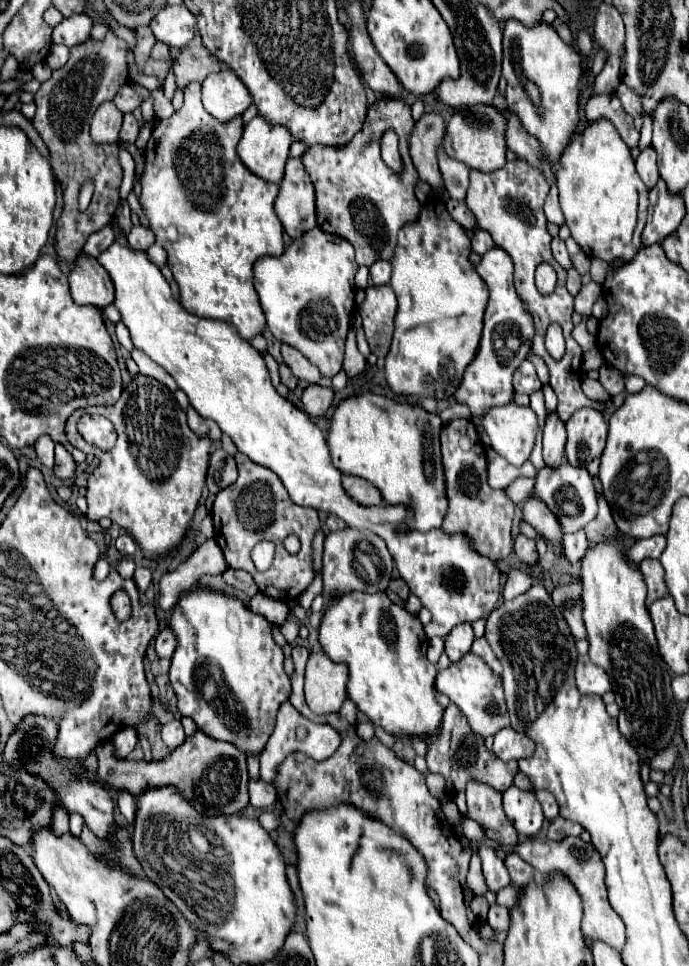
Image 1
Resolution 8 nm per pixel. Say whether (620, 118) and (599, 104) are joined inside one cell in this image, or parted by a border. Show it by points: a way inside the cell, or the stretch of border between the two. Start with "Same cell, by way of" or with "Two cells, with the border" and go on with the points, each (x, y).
Same cell, by way of (610, 112)

